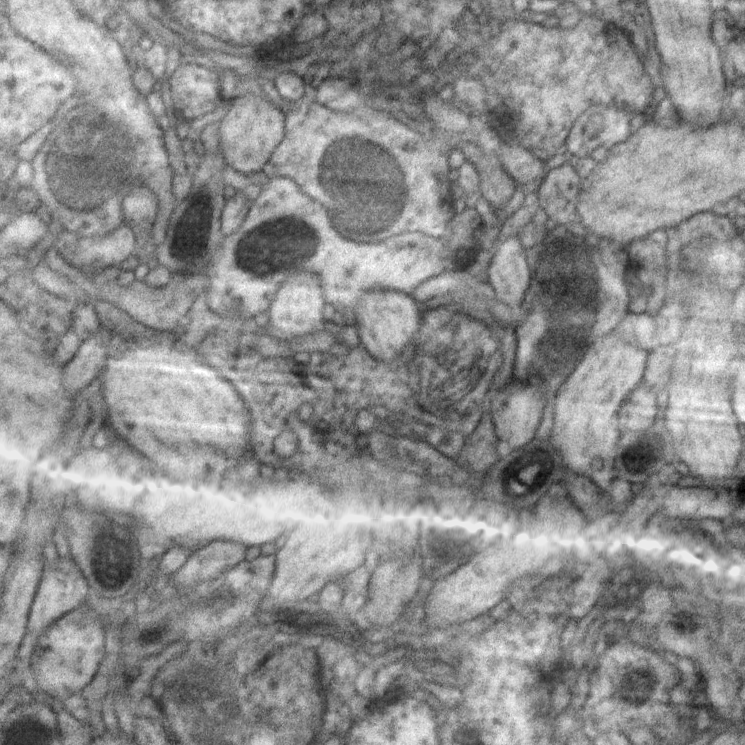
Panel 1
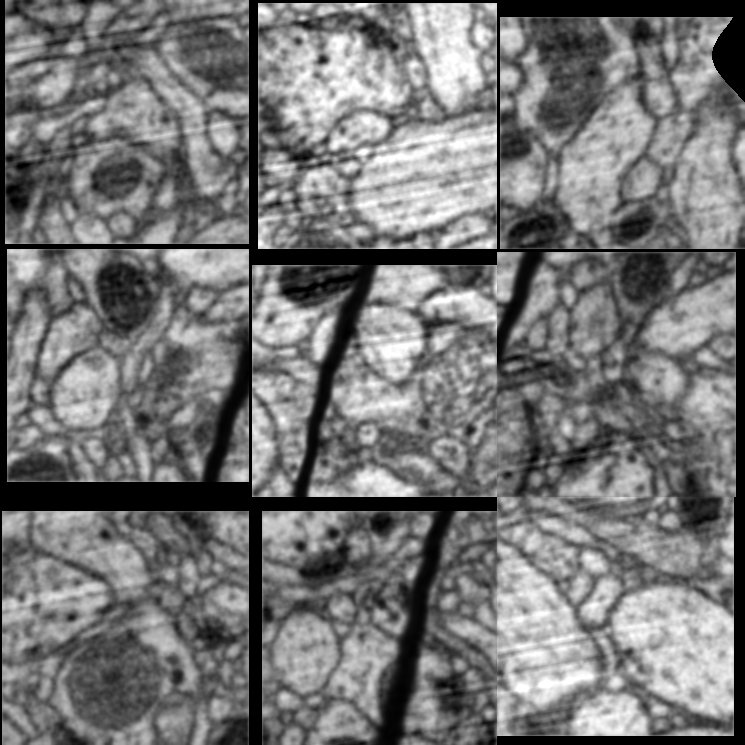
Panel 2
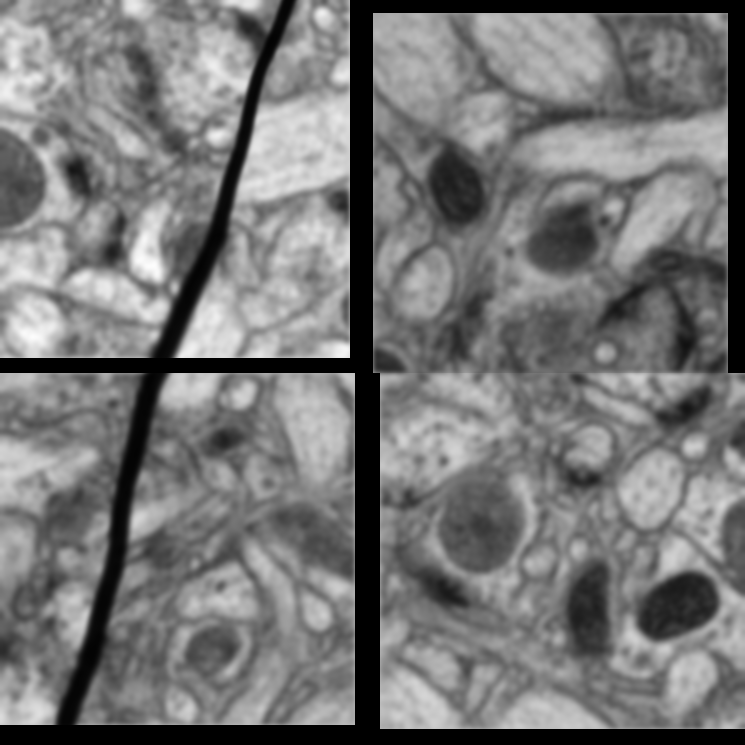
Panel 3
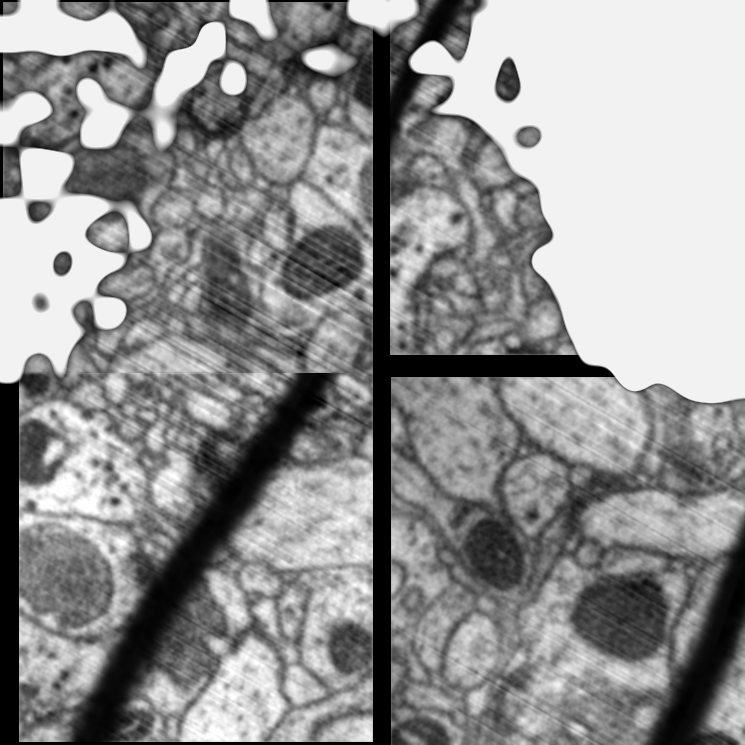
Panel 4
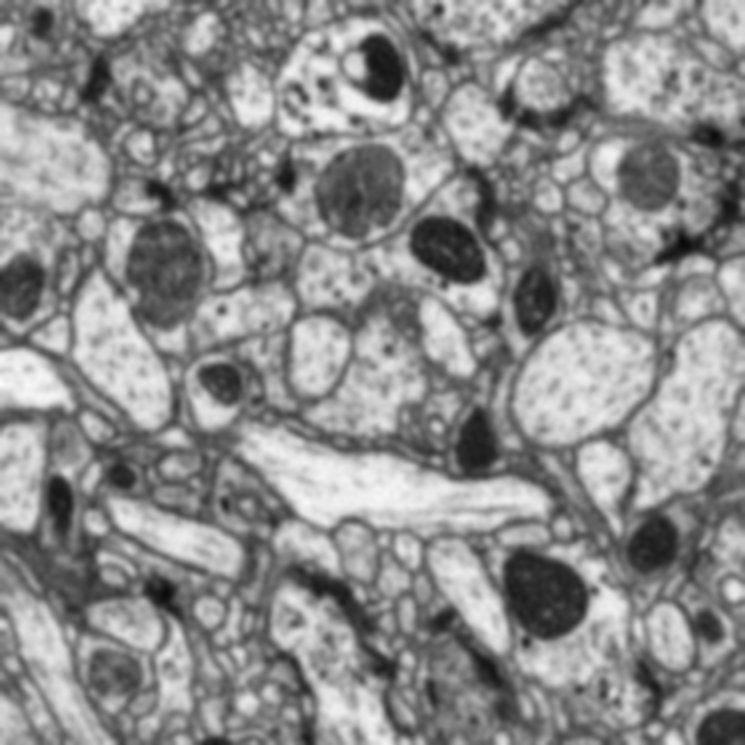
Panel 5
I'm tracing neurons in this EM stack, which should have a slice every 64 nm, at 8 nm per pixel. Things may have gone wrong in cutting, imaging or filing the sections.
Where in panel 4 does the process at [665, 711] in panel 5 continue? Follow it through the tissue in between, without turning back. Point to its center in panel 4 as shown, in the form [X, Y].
[416, 696]

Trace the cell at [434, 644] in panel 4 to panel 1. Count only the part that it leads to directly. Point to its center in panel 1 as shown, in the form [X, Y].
[64, 589]

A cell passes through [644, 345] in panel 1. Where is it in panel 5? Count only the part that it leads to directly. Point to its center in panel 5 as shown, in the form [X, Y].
[55, 337]

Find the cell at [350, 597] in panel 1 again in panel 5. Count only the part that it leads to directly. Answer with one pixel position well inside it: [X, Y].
[390, 581]

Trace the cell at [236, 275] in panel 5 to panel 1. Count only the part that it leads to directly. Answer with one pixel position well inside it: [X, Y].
[511, 275]

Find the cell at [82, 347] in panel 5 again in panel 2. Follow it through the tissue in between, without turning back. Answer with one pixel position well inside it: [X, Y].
[592, 166]

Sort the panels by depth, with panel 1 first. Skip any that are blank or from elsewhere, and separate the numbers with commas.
1, 2, 3, 4, 5

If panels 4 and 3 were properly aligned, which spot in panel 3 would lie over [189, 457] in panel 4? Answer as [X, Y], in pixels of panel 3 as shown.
[123, 57]

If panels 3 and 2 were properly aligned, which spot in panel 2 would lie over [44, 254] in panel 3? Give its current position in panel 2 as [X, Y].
[408, 275]

